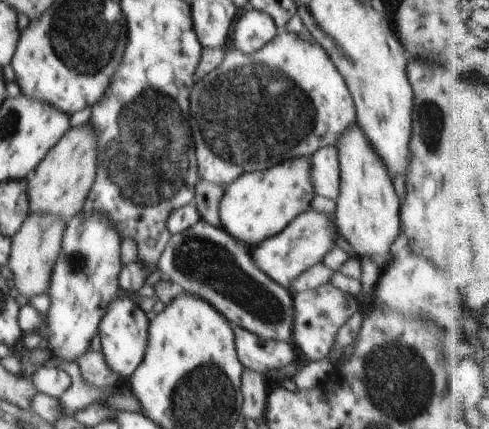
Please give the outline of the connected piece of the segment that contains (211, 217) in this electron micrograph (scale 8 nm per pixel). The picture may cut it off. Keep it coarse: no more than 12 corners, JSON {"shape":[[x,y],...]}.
{"shape":[[199,177],[194,206],[208,224],[222,229],[219,204],[226,186]]}

